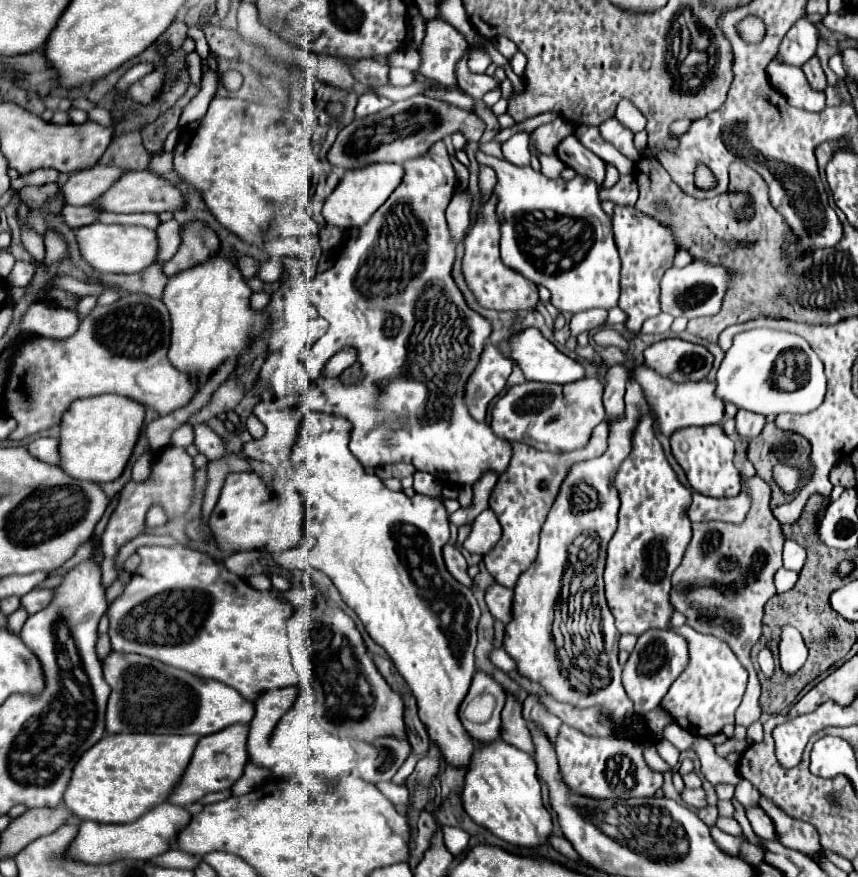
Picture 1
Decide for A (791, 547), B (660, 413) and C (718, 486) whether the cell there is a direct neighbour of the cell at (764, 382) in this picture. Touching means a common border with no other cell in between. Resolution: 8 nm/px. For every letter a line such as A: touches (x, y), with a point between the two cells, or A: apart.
A: apart
B: touches (715, 393)
C: apart

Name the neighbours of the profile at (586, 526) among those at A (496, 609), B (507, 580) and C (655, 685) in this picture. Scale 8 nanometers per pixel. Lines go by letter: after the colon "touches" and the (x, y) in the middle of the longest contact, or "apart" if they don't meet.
A: touches (510, 607)
B: touches (556, 496)
C: touches (625, 691)

